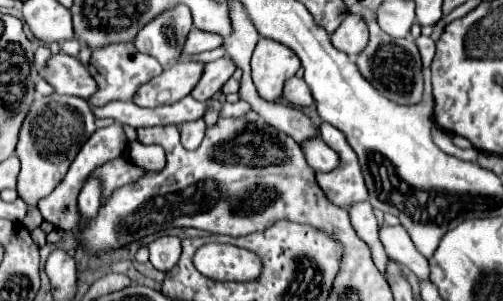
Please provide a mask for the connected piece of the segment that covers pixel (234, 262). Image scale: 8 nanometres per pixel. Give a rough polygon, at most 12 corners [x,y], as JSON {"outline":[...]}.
{"outline":[[208,243],[194,255],[202,275],[250,281],[260,259],[236,245]]}

